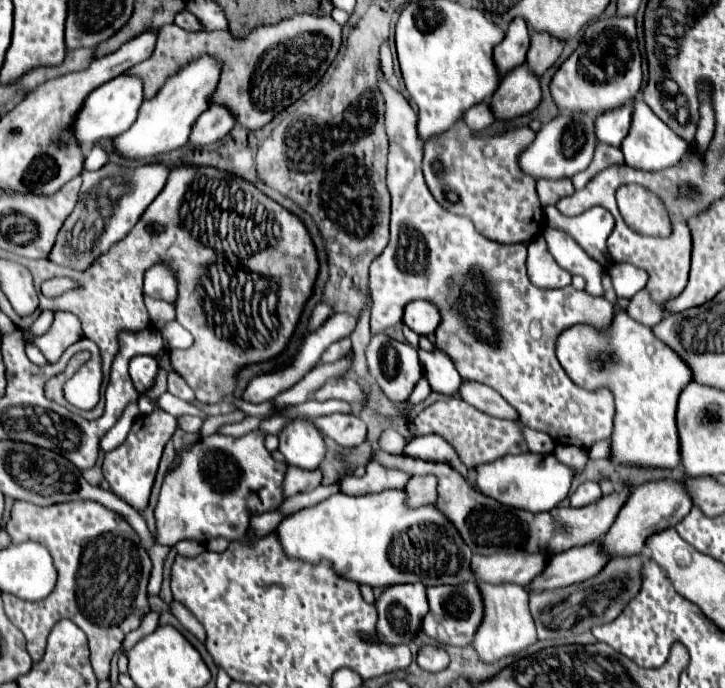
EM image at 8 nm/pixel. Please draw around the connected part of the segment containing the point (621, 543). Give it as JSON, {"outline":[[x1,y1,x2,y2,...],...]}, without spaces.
{"outline":[[652,480,652,482,640,484,630,492,628,502,622,506,616,522,604,536,604,540,602,540,604,550,612,556,640,554,648,536,652,536,668,526,676,526,690,512,690,508,692,508,692,498,690,498,684,482]]}

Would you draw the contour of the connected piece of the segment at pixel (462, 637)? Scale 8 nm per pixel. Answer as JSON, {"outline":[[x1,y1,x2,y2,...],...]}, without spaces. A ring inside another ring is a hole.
{"outline":[[466,582,460,586,434,586,426,590,428,606,430,612,426,614,422,622,422,630,438,640,440,644,450,644,450,646,468,646,480,626,482,620,482,598,474,582]]}

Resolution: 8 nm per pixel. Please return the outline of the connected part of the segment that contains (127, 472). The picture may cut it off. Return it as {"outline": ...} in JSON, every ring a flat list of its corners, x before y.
{"outline":[[156,410,148,416,136,416,132,430,128,434,128,440,116,450,104,454,104,462,102,462,104,480,108,480,116,496,120,496,124,502,134,506,136,510,144,510,148,506,148,498,150,498,156,470,162,458,162,450,166,442,172,438,174,430,176,430,176,418,162,410]]}

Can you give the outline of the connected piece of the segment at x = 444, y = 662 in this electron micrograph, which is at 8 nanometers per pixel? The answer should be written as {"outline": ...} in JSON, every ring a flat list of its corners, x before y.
{"outline":[[422,646,418,650,418,666,428,672,440,672,448,666,448,652,442,646]]}

